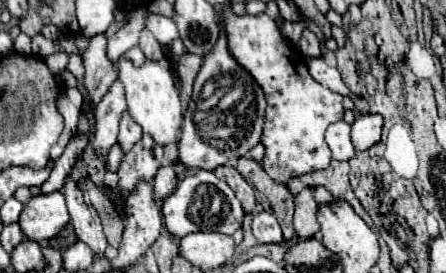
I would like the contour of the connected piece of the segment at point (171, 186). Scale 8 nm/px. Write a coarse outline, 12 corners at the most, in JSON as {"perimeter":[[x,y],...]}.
{"perimeter":[[163,166],[153,178],[153,196],[165,200],[177,186],[173,166]]}

